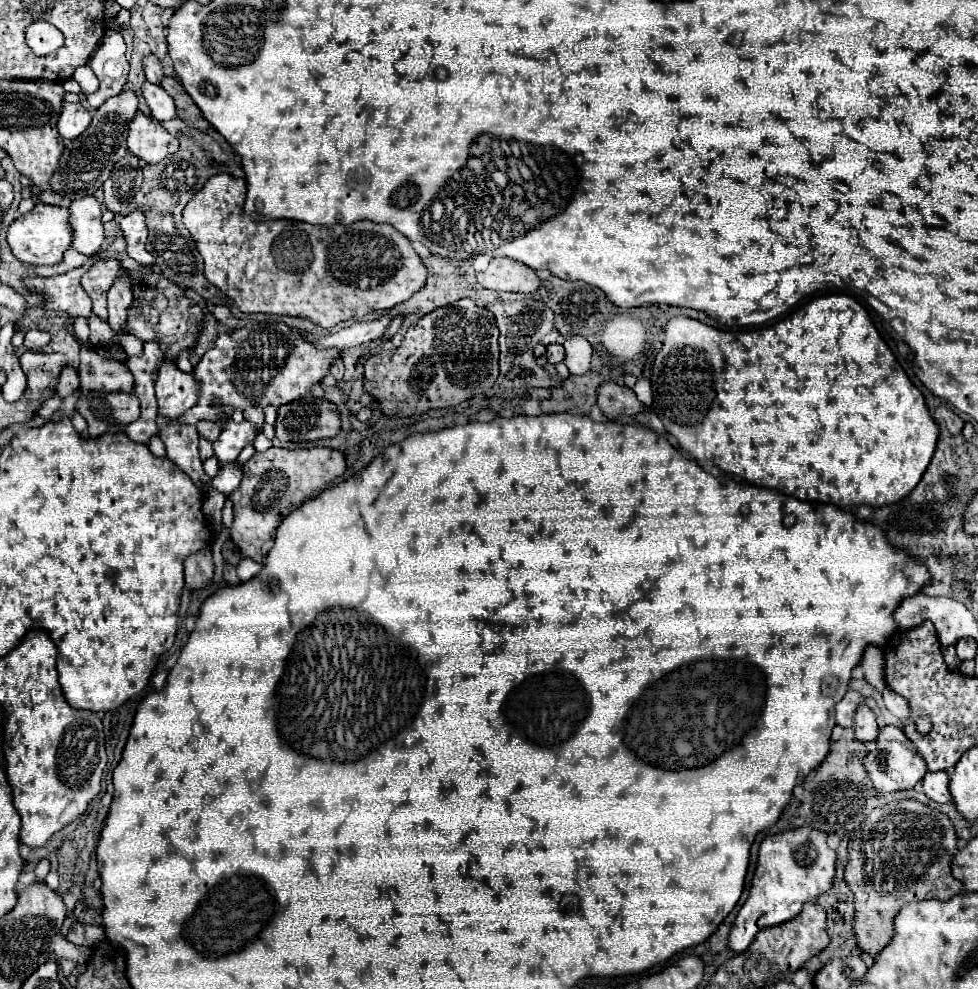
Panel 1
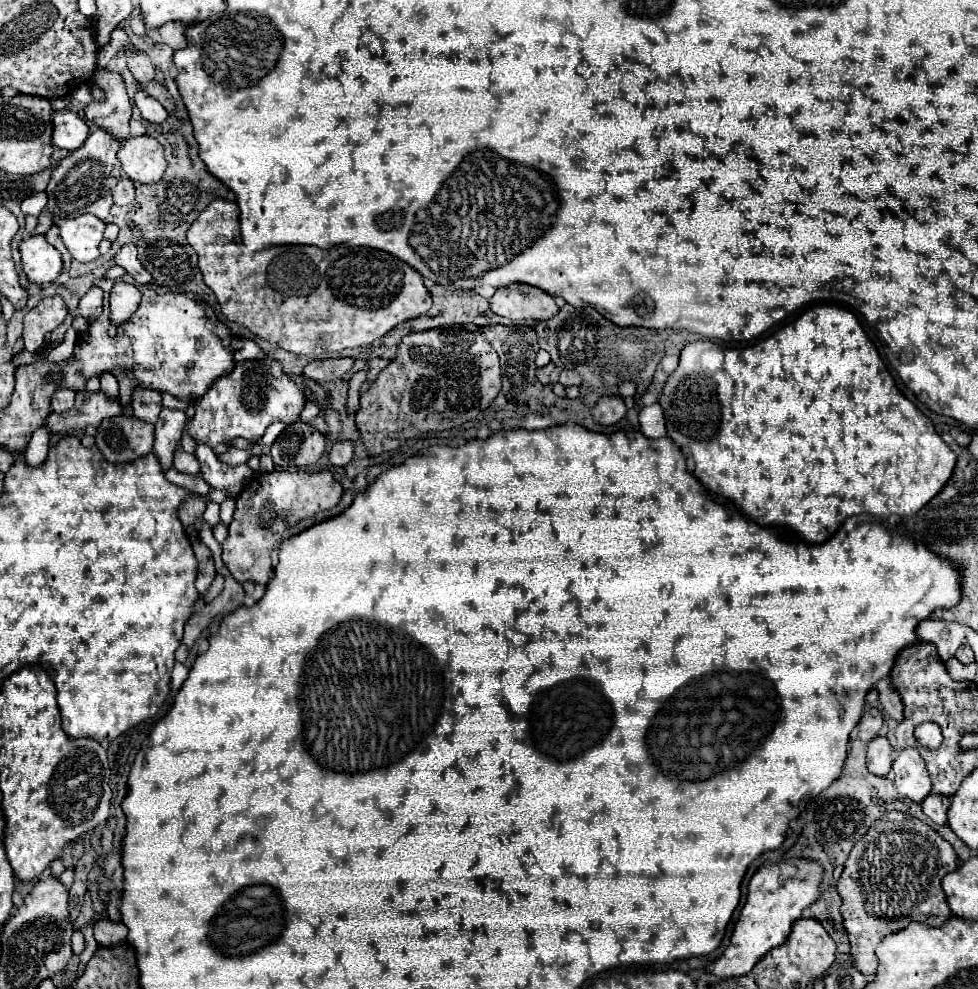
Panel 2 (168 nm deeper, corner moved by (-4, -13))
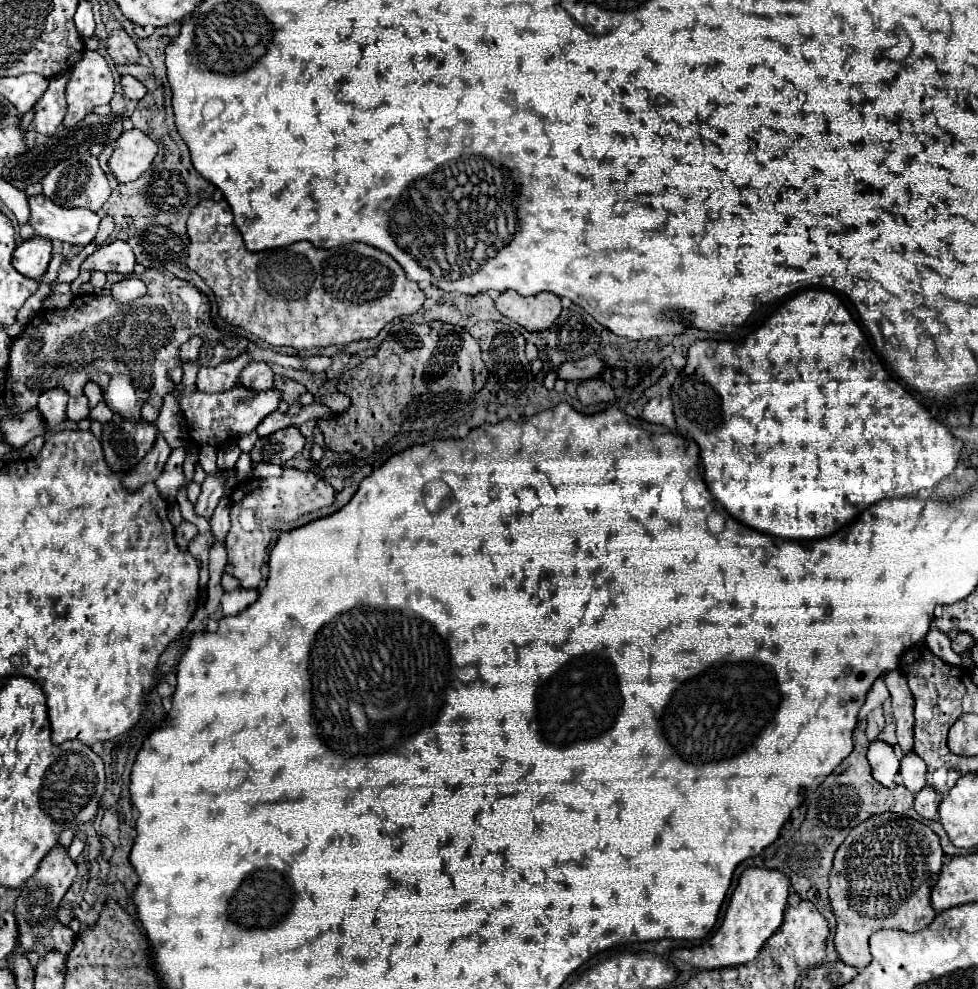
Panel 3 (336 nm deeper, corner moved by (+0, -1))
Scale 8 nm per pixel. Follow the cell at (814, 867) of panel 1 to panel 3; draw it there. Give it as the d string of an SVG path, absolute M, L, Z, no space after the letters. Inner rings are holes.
M749 867L739 879L737 889L729 901L725 921L707 942L690 948L679 948L673 951L681 961L697 969L723 969L735 967L755 959L763 943L777 931L783 923L783 913L787 909L787 897L791 891L791 879L779 869L761 869Z

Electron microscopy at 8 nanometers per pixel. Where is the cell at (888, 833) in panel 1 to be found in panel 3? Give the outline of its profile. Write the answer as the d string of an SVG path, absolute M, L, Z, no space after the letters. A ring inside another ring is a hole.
M879 813L853 827L839 845L829 873L829 901L837 917L835 949L843 963L865 969L869 965L869 937L879 929L919 931L935 919L931 889L945 863L939 837L923 823ZM879 867L879 869L871 869Z

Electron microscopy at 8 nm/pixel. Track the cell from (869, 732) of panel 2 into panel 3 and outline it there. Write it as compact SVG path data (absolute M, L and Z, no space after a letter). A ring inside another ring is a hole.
M877 707L877 709L873 709L873 711L867 715L867 729L865 729L867 739L869 739L869 741L875 741L877 735L879 735L879 731L883 729L883 725L885 725L883 709Z

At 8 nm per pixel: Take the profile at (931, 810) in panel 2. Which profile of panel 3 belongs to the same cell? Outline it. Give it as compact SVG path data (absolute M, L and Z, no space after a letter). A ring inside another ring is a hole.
M925 787L915 795L915 811L925 819L935 821L941 799L943 799L943 795L939 791L935 791L933 787Z

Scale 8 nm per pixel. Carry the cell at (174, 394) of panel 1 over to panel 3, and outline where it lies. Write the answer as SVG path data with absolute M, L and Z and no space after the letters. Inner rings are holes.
M163 433L157 435L155 447L145 455L145 459L135 467L133 473L129 473L129 479L125 479L125 485L129 491L135 491L135 487L141 487L147 481L155 481L165 465L165 461L171 455L171 447L167 445Z

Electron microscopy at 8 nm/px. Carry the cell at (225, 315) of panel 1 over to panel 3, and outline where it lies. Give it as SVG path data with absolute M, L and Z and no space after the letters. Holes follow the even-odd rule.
M251 361L241 371L237 383L253 391L267 391L273 387L273 371L265 361Z

